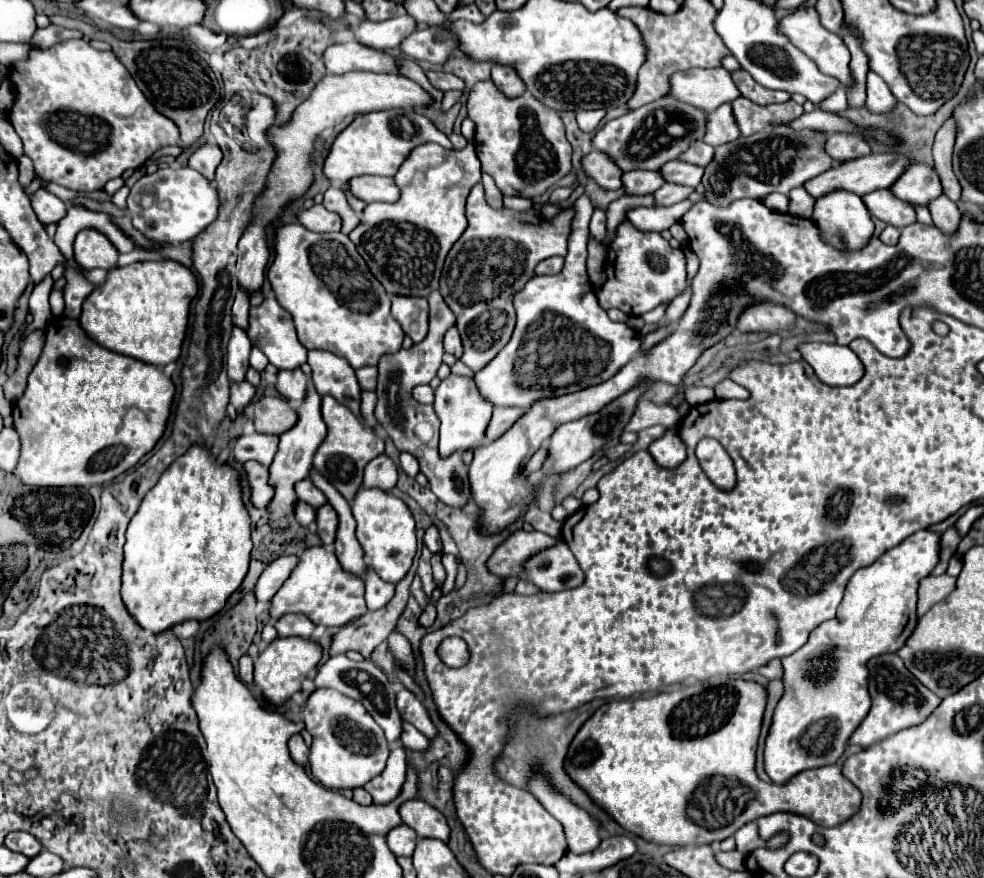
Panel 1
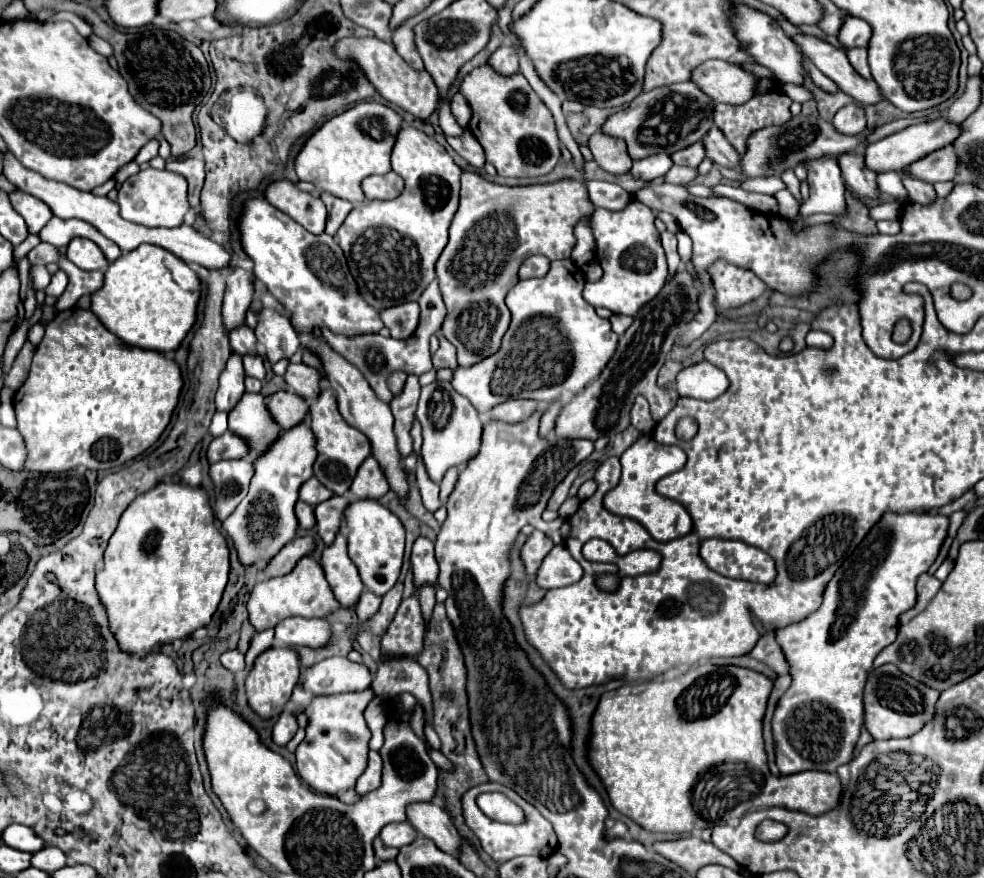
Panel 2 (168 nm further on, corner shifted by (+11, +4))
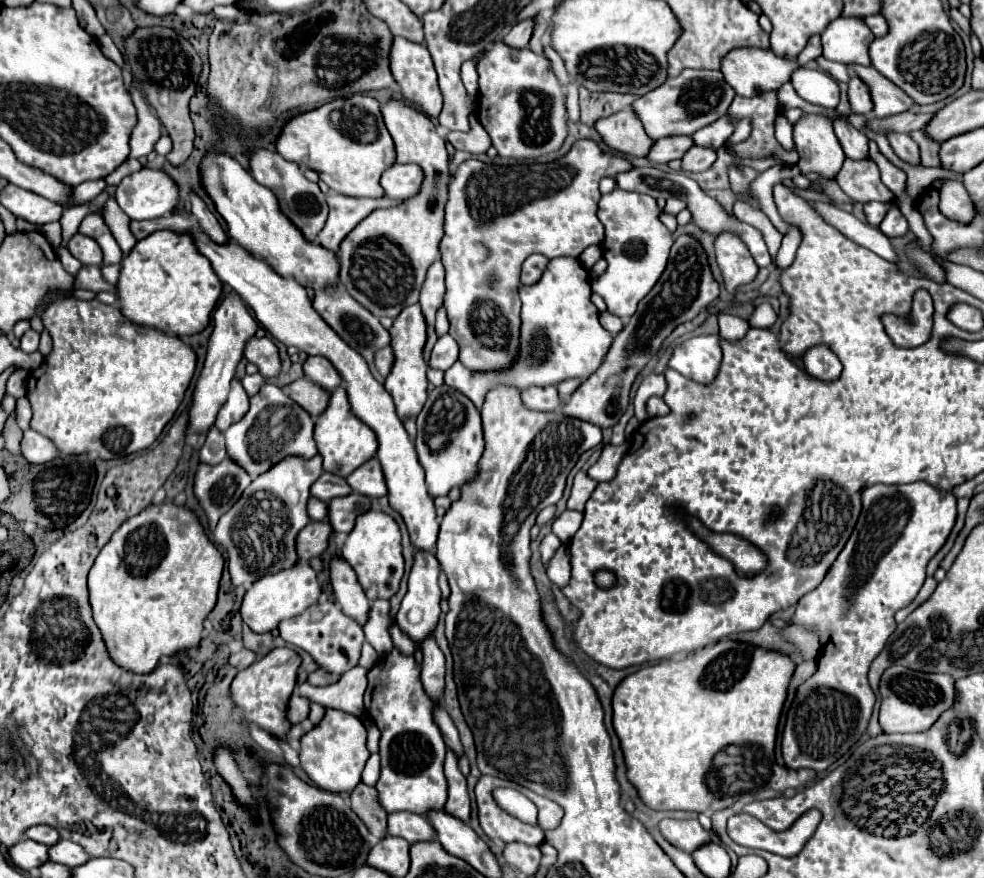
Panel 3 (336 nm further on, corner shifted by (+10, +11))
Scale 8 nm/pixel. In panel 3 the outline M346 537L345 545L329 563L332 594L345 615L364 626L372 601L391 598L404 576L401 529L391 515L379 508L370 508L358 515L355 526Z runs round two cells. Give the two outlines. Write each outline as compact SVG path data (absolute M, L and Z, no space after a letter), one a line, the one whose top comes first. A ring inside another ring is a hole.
M370 508L358 515L355 526L346 537L345 545L342 546L339 554L353 567L367 599L372 603L377 599L391 598L399 589L404 576L402 535L397 521L379 508Z
M339 553L329 563L329 577L334 602L341 606L345 615L359 622L359 626L364 626L371 602L361 588L353 567Z

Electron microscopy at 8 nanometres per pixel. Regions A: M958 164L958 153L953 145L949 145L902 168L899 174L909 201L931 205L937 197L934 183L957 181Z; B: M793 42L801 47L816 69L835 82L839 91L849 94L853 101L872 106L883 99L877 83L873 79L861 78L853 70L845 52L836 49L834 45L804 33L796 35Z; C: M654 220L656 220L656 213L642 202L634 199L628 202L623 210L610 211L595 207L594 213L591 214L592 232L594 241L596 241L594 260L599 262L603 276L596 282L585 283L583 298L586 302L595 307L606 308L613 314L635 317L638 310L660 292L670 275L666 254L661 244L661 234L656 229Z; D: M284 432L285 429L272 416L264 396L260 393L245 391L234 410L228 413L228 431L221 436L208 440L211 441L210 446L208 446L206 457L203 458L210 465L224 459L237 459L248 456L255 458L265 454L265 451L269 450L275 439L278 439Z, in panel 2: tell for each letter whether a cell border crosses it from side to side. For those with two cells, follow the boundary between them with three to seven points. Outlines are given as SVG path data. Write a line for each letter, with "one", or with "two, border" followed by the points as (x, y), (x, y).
A: two, border (907, 167), (914, 176), (923, 178), (932, 185)
B: one
C: one
D: two, border (228, 431), (234, 433), (244, 442), (249, 455)

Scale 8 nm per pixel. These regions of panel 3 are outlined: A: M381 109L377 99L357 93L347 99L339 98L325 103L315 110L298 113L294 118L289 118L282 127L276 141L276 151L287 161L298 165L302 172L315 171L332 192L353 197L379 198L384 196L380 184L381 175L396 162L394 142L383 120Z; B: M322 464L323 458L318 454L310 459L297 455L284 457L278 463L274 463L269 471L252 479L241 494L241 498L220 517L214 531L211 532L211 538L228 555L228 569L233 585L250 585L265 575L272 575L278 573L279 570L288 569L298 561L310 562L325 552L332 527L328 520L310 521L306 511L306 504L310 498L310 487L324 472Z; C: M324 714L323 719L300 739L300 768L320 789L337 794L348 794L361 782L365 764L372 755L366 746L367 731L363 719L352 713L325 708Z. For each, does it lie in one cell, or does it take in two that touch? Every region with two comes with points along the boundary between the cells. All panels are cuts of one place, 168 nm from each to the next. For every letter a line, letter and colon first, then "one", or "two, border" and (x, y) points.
A: one
B: two, border (310, 522), (295, 537), (294, 550), (298, 560)
C: one

